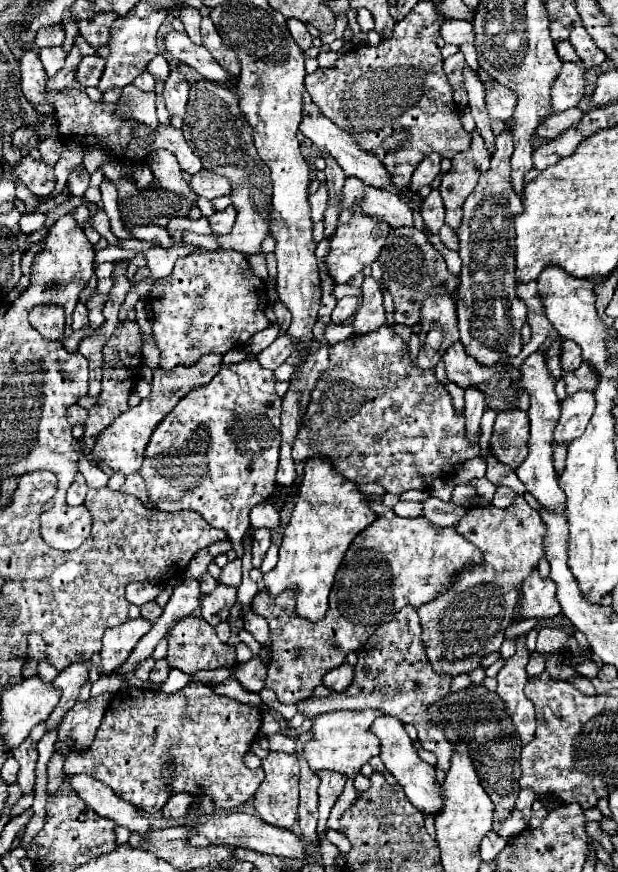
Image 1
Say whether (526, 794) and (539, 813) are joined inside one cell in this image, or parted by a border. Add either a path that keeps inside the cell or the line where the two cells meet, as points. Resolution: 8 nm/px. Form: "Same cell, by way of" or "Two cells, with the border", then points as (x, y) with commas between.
Two cells, with the border (528, 822), (530, 819), (530, 812), (533, 803), (535, 803), (535, 801), (540, 798)

